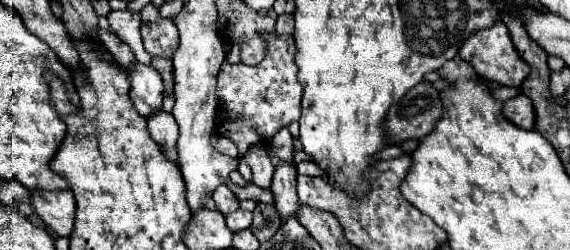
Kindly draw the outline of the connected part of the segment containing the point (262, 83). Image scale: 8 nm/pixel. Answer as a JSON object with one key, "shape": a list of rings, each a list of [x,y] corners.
{"shape":[[[264,34],[266,40],[266,56],[256,66],[246,64],[228,64],[224,60],[218,72],[218,108],[222,110],[222,120],[218,124],[216,116],[216,134],[232,140],[238,146],[240,156],[248,152],[250,146],[260,142],[268,142],[280,128],[288,128],[292,122],[300,118],[302,106],[302,86],[296,80],[296,64],[294,64],[294,38],[290,34]]]}

